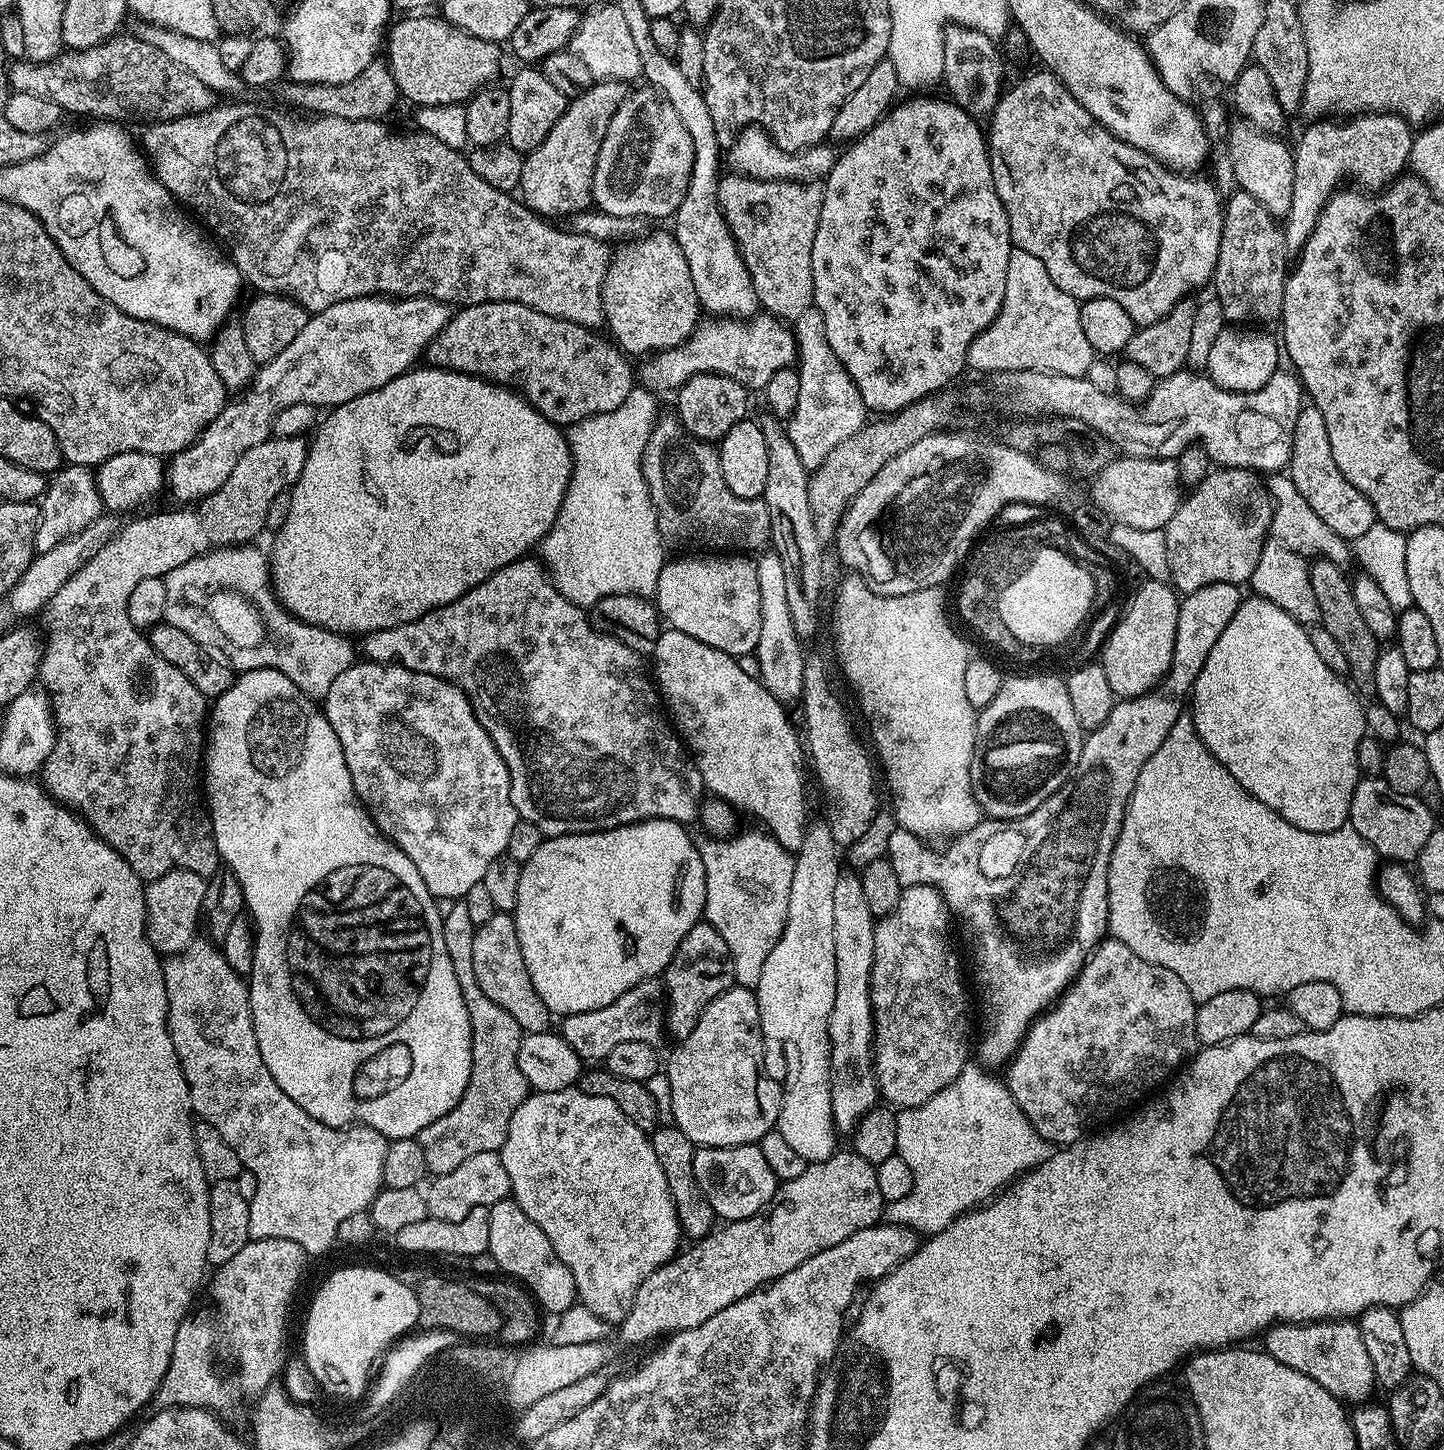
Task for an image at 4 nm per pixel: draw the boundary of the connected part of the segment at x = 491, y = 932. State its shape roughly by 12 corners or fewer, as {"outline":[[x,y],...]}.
{"outline":[[496,914],[474,934],[482,994],[521,1033],[547,1032],[516,921]]}

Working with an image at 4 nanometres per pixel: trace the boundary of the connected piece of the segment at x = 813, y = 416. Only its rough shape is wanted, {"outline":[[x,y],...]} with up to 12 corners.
{"outline":[[816,307],[794,321],[798,406],[786,421],[815,470],[866,409]]}

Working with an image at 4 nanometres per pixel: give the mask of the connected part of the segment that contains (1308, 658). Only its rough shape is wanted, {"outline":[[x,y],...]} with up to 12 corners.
{"outline":[[1241,599],[1198,738],[1290,826],[1338,830],[1364,708],[1274,602]]}

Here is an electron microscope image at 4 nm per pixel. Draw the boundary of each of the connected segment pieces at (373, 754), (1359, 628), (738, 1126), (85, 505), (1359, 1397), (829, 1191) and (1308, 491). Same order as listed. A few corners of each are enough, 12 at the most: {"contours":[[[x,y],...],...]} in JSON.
{"contours":[[[355,662],[322,699],[374,823],[459,901],[510,774],[461,688]],[[1319,558],[1309,572],[1320,624],[1342,648],[1351,683],[1371,685],[1378,641],[1349,577]],[[726,989],[667,1057],[672,1124],[701,1148],[773,1131],[753,989]],[[68,464],[47,481],[37,553],[101,519],[95,471]],[[1351,1319],[1274,1324],[1263,1351],[1359,1406],[1377,1391]],[[809,1163],[638,1286],[636,1348],[881,1223],[876,1165]],[[1301,407],[1286,472],[1344,540],[1378,523],[1344,477],[1322,410]]]}

